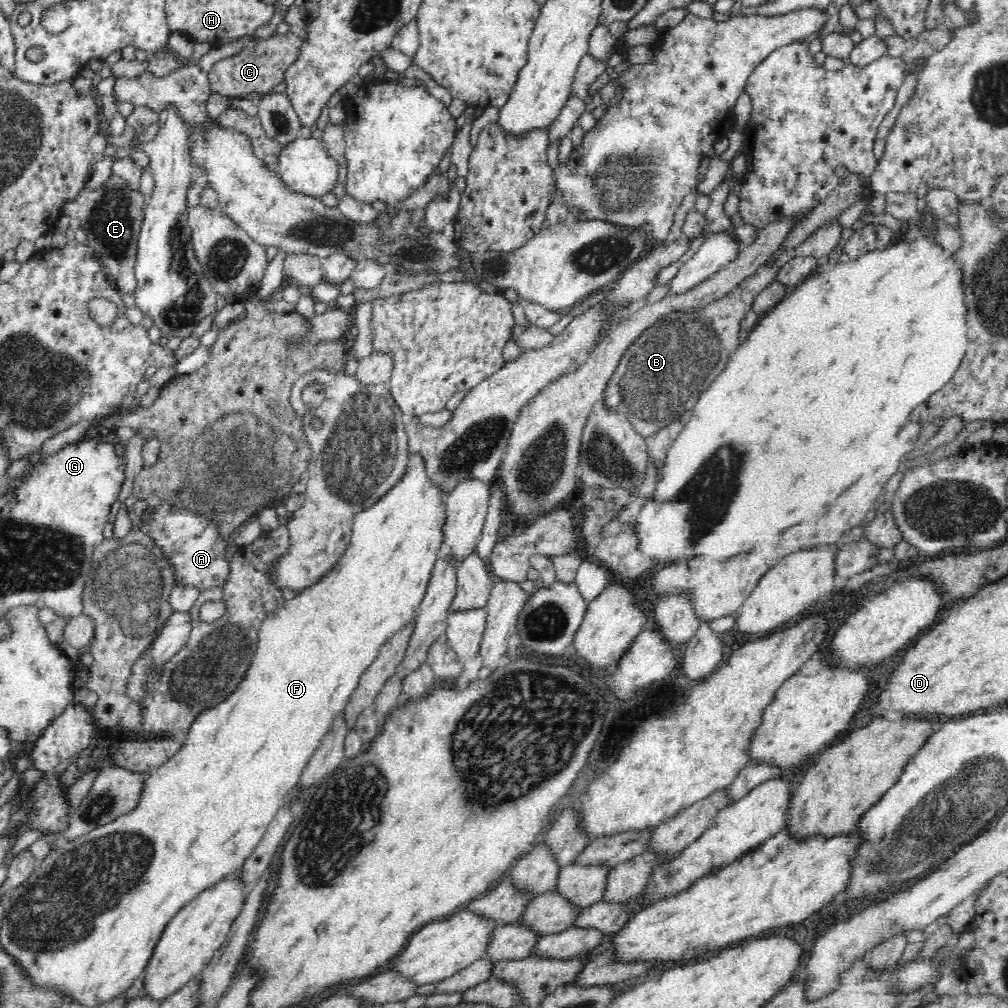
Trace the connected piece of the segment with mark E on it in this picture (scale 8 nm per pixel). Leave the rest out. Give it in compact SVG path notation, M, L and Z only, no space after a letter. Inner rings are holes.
M110 176L97 190L89 187L82 189L73 199L66 201L61 210L65 216L80 220L81 229L87 235L86 242L100 252L100 258L110 272L110 280L124 294L134 295L138 288L135 275L136 240L141 231L144 208L144 195L140 191L134 192L127 187L124 179Z

